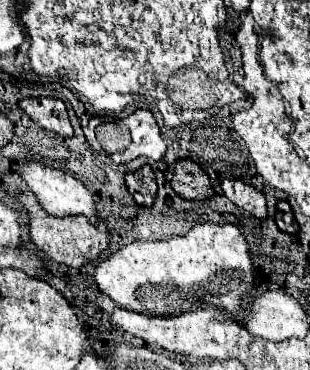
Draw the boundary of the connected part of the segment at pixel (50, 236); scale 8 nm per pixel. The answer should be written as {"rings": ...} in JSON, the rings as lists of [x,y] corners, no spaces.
{"rings":[[[29,190],[17,192],[17,198],[29,212],[31,240],[35,242],[35,246],[41,252],[45,252],[45,256],[49,260],[55,260],[55,262],[71,266],[71,268],[79,268],[91,260],[97,260],[101,256],[101,252],[105,252],[111,246],[111,232],[103,220],[99,220],[93,226],[85,216],[63,216],[63,218],[51,216],[43,210],[43,206],[37,202],[37,198],[33,198],[33,194],[29,194]]]}

